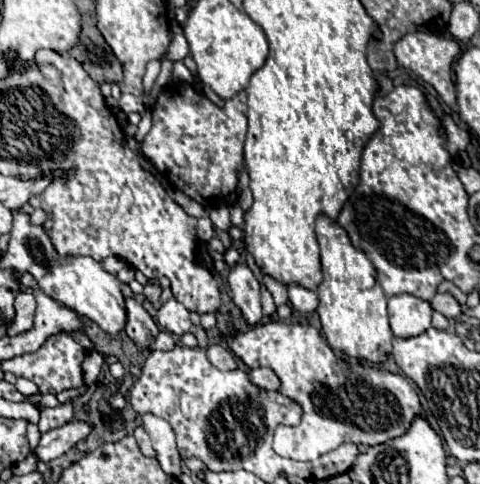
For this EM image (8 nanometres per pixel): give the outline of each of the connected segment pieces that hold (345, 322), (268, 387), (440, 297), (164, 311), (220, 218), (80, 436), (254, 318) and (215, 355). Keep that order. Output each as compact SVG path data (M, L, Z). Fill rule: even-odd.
M319 213L315 223L321 247L323 281L317 287L319 319L329 347L371 363L381 363L391 351L393 331L387 319L387 297L377 283L377 271L367 255L351 245L347 231L327 215Z
M267 367L253 369L253 371L249 373L249 379L251 379L253 385L257 385L257 387L261 387L261 389L265 389L265 391L277 391L277 389L279 389L279 379L277 379L277 375L275 375L271 369L267 369Z
M437 293L431 299L431 305L435 311L443 313L447 319L457 319L461 315L461 305L457 303L457 299L451 293Z
M171 297L169 301L165 301L159 311L157 311L157 321L159 325L175 335L183 335L191 329L191 319L189 319L189 311L183 303L179 303L175 297Z
M213 207L209 211L209 219L221 231L229 231L231 229L231 219L229 219L229 209L227 207Z
M71 421L65 427L47 431L41 435L41 441L37 445L39 461L53 461L61 455L65 455L71 447L75 447L79 441L83 441L93 431L93 425L87 421Z
M243 261L231 267L229 287L233 291L233 303L239 307L247 323L249 325L259 323L263 317L261 299L259 299L259 281Z
M211 345L211 347L207 349L207 359L209 359L217 369L221 369L221 371L231 371L231 369L237 367L233 353L231 353L227 347L223 347L223 345Z

